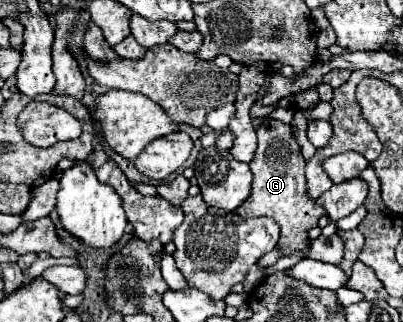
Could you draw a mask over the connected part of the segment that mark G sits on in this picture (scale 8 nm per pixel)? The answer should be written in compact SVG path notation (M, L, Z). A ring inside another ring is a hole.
M268 120L258 130L258 150L254 160L250 162L250 170L254 176L254 184L250 188L250 196L246 204L236 210L238 216L270 216L274 218L282 232L280 232L280 254L292 256L302 252L308 246L308 230L318 224L320 216L326 216L324 208L318 206L312 198L306 196L306 178L304 178L304 158L300 154L300 146L292 136L290 124Z

